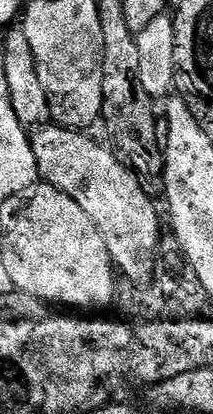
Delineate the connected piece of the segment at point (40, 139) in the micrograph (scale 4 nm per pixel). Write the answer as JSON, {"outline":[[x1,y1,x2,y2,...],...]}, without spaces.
{"outline":[[45,124,37,127,32,133,30,137,30,145,32,146,33,154,36,157,36,164,39,179,45,183,52,185,53,188,60,190,64,194,68,194,70,198,86,214,88,214,88,218,92,219,92,222,96,224,96,228,100,232,100,238,103,238,104,244,108,249,108,254,110,256,110,261,114,265,115,269,122,275,122,273,127,277,125,278,129,283,133,285,145,285,147,284,151,278,153,277,156,269,156,264,158,261,158,254,156,254,158,250,158,244,160,242,160,216,156,210,155,199,150,197,147,192,142,188,142,184,139,182,138,177,135,175,130,168,128,168,125,164,119,162,119,158,113,152,113,149,110,149,107,145,100,145,96,141,92,140,90,137,86,136,87,133,75,130,64,128,62,125,55,124]]}

